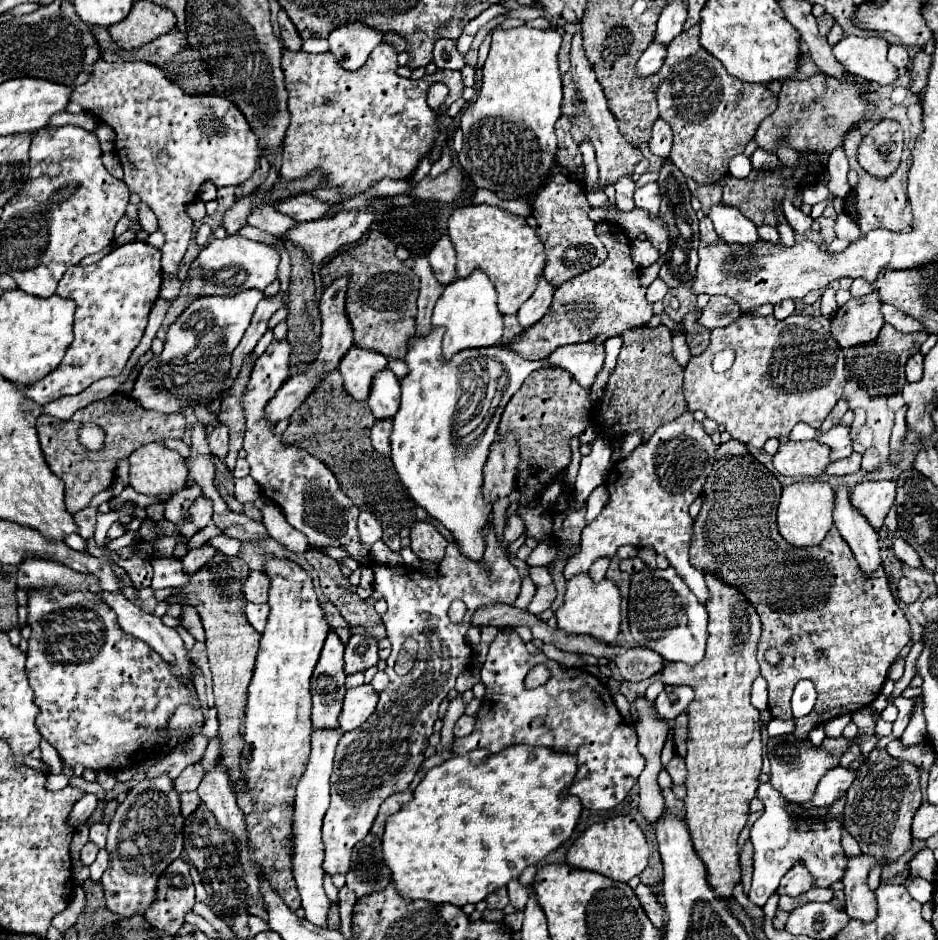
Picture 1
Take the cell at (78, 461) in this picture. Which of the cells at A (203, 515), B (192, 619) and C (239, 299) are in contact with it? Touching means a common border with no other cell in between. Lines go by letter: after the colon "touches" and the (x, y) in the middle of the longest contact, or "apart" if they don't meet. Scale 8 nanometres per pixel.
A: apart
B: apart
C: touches (152, 409)

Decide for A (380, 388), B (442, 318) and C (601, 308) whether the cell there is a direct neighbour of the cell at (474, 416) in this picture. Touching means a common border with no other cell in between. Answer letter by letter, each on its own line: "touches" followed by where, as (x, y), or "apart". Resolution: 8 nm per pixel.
A: touches (400, 399)
B: touches (471, 348)
C: touches (517, 353)

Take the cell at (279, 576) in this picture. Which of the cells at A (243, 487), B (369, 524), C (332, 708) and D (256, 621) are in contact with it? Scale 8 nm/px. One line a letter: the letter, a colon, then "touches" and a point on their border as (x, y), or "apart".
A: apart
B: apart
C: touches (310, 680)
D: touches (267, 617)

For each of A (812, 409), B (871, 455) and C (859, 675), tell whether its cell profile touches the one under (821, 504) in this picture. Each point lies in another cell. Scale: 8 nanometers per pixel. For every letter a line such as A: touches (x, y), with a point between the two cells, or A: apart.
A: apart
B: apart
C: touches (784, 537)

